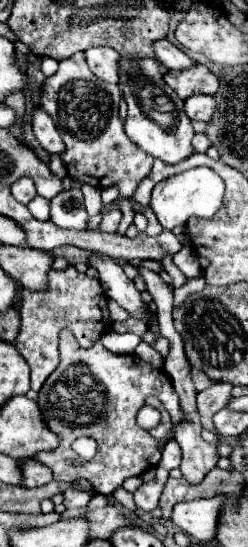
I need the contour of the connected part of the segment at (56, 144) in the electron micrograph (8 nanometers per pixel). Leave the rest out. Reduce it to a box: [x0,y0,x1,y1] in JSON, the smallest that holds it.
[33,108,65,154]

